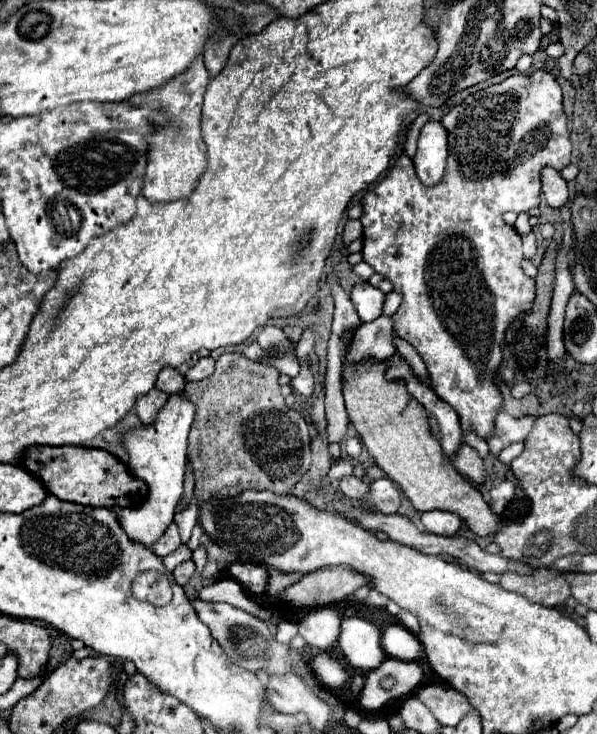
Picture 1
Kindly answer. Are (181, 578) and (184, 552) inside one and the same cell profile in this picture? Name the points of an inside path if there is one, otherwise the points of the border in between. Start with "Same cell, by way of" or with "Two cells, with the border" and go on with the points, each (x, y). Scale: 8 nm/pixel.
Two cells, with the border (170, 574), (174, 571), (174, 568), (176, 566), (179, 566), (180, 564), (182, 564), (182, 562), (187, 562), (191, 559)

